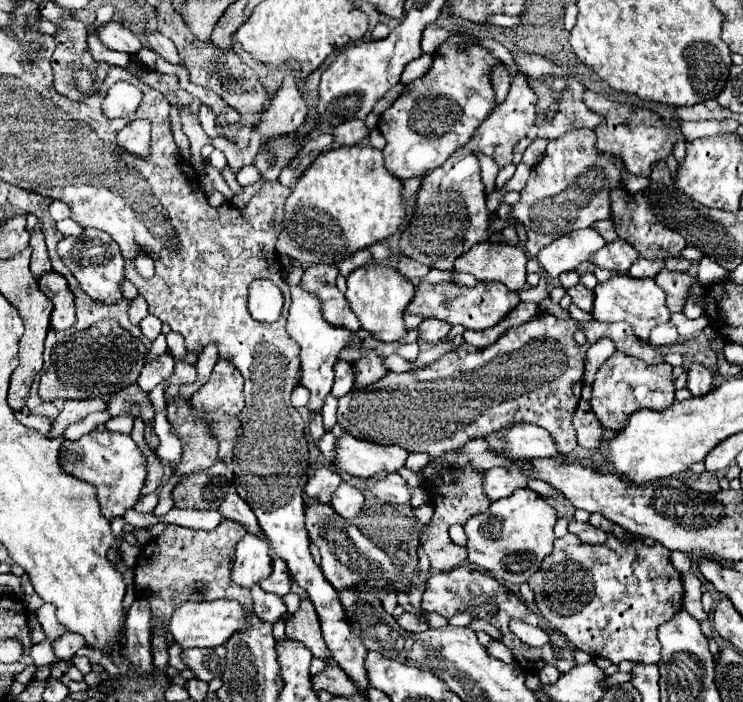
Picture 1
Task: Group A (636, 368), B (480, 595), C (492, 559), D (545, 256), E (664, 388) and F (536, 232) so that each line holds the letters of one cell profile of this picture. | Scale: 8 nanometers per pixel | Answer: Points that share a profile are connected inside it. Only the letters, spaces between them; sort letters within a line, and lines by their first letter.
A E
B
C
D
F

